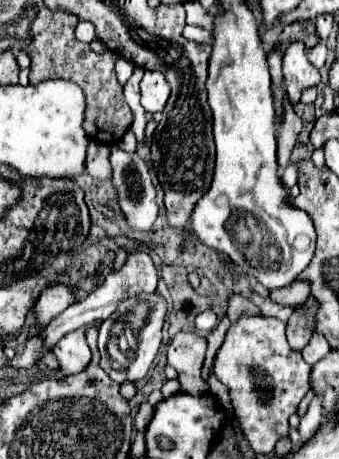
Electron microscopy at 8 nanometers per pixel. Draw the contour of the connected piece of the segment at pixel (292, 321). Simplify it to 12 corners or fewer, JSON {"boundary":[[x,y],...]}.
{"boundary":[[311,296],[303,306],[307,314],[291,314],[287,340],[293,350],[303,350],[313,336]]}

